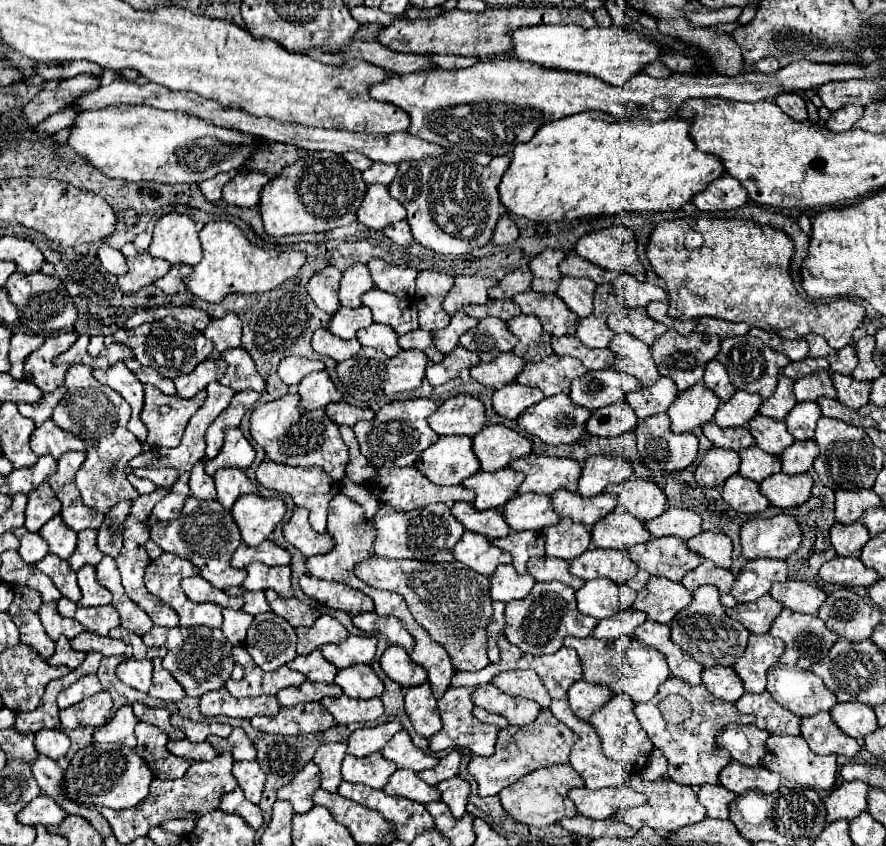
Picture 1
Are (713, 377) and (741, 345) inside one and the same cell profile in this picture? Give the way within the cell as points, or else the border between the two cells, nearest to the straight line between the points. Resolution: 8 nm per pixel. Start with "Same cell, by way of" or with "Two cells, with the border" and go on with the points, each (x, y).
Two cells, with the border (715, 359), (718, 360), (720, 364), (723, 364), (726, 367), (732, 386), (735, 388), (735, 391)

